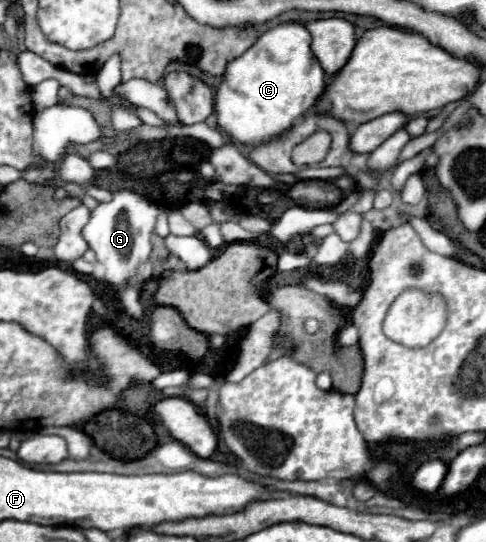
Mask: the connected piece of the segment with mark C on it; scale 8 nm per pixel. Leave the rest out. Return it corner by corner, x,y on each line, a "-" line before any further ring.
283,22
263,32
257,38
255,46
251,46
251,50
229,62
225,70
225,78
215,94
217,122
225,128
225,132
231,138
243,142
245,146
253,146
269,136
277,136
285,132
299,116
307,114
313,108
315,100
321,96
323,88
325,88
325,72
319,60
311,52
309,30
301,22

